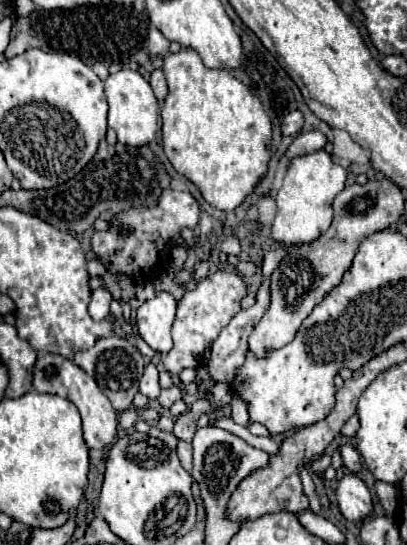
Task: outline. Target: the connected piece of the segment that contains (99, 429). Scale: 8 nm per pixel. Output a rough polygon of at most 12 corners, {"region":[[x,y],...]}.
{"region":[[39,354],[37,392],[67,398],[83,438],[101,450],[115,440],[117,412],[73,360]]}

